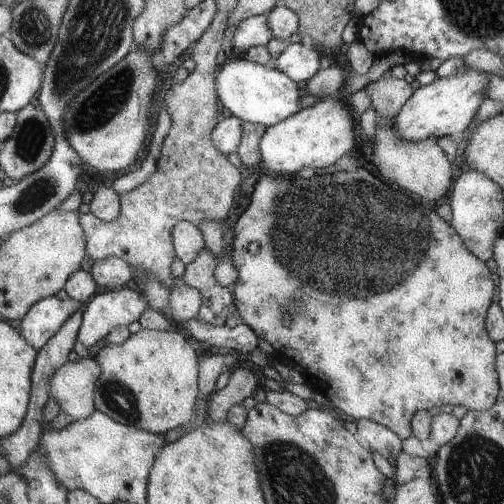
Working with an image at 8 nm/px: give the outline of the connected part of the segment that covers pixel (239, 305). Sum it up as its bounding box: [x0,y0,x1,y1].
[231,168,499,440]

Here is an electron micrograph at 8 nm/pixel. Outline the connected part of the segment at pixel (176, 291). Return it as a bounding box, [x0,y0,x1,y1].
[169,282,201,324]

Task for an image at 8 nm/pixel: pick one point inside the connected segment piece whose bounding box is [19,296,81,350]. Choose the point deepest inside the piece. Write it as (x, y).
(45, 320)

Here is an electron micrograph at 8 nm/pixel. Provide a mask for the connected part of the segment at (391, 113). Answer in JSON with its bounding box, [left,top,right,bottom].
[365,76,413,120]

